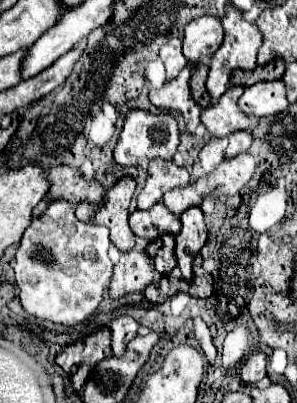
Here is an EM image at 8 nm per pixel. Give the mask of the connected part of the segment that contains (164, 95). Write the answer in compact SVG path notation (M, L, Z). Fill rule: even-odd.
M188 63L188 67L172 81L168 81L162 89L152 89L150 91L150 103L168 109L168 111L178 111L184 121L188 133L194 133L194 129L200 125L200 107L194 103L190 95L190 69L194 63Z

